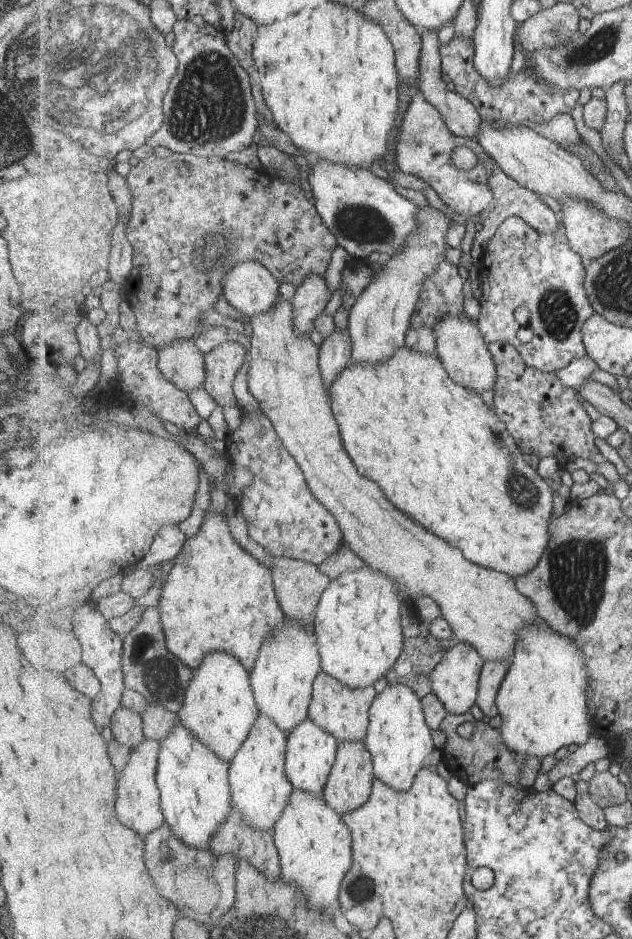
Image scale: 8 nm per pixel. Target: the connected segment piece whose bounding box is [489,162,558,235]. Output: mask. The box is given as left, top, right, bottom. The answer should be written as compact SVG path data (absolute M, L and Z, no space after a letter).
M493 162L489 188L494 194L494 205L489 212L493 222L501 225L507 218L520 217L540 234L549 235L558 230L555 212L537 193L508 176L497 162Z

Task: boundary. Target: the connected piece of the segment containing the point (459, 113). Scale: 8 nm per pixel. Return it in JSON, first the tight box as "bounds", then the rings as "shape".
{"bounds":[418,30,484,140],"shape":[[[425,30],[422,34],[423,52],[421,52],[421,82],[418,91],[420,91],[427,102],[431,102],[443,116],[443,120],[447,123],[447,128],[461,138],[469,138],[469,140],[479,140],[481,134],[481,126],[484,123],[479,110],[473,106],[469,100],[465,99],[456,91],[451,92],[447,88],[445,74],[442,73],[442,55],[439,46],[439,32],[437,30]]]}

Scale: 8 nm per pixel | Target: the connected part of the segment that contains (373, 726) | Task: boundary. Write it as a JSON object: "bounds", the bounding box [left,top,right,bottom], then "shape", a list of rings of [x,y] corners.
{"bounds":[365,684,435,791],"shape":[[[388,684],[377,696],[370,710],[370,723],[365,742],[372,752],[377,779],[398,791],[409,790],[417,773],[429,762],[435,752],[422,699],[407,684]]]}

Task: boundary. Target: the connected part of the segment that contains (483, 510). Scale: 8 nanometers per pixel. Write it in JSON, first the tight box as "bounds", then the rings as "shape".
{"bounds":[329,346,555,580],"shape":[[[405,346],[389,362],[381,362],[381,364],[350,362],[345,370],[335,378],[329,394],[333,414],[339,421],[341,438],[344,440],[345,449],[347,449],[353,463],[362,476],[381,486],[383,494],[391,500],[391,504],[395,508],[405,512],[417,524],[424,526],[425,530],[433,532],[435,536],[447,540],[453,546],[457,546],[465,554],[465,557],[474,564],[509,574],[516,580],[528,575],[537,567],[539,560],[547,550],[547,544],[549,544],[549,524],[553,520],[555,493],[551,490],[551,486],[541,478],[541,474],[525,462],[522,449],[515,437],[507,430],[508,424],[505,424],[500,416],[497,416],[495,407],[489,408],[485,404],[485,400],[481,398],[481,394],[456,384],[449,376],[437,353],[423,354],[423,352],[415,352],[415,350]]]}

